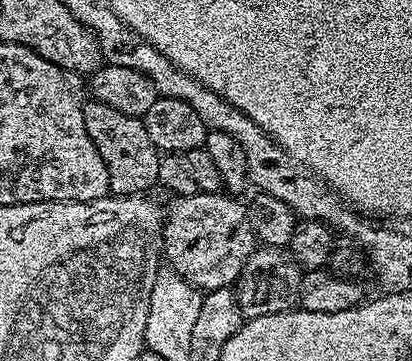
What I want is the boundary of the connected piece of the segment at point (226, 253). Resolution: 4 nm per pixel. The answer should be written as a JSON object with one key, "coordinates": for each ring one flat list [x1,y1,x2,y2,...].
{"coordinates":[[199,192,183,198,175,197,173,201,174,203,165,211,162,223,162,250,165,261,166,258,170,261,167,262,169,269,184,276,184,280,188,280,188,284,192,284,197,290,203,292,233,287,234,283,238,281,248,256,252,256,252,252,256,248,254,227,250,224,247,207,243,203,241,206,237,197,225,192,217,194]]}

